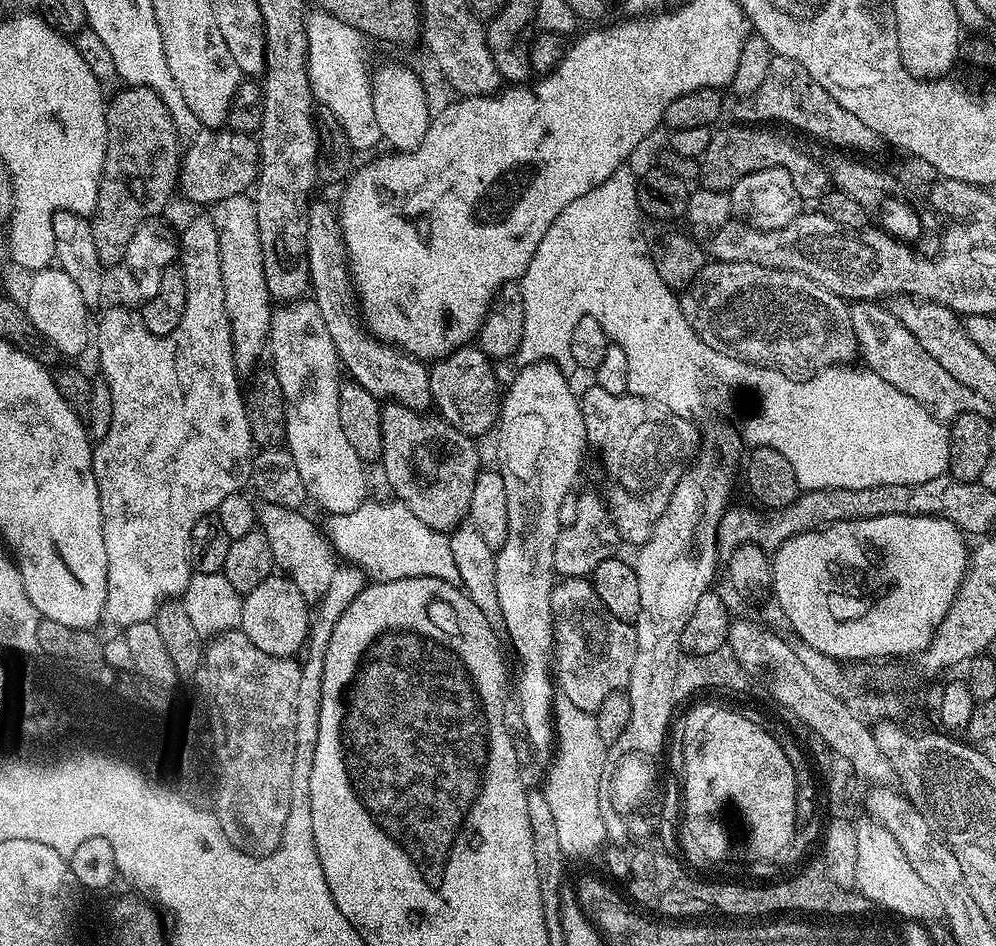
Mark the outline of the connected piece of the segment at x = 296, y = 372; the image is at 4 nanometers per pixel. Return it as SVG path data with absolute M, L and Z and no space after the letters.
M306 298L292 305L283 307L286 308L283 312L280 310L273 311L271 318L271 330L268 333L268 356L272 358L272 364L270 364L272 371L278 378L279 386L282 388L284 405L287 407L286 418L287 418L287 438L285 440L285 445L290 452L291 456L294 458L294 462L297 463L297 469L301 472L302 482L306 485L306 490L308 492L309 499L315 504L315 502L326 511L327 515L337 516L338 514L348 514L353 513L354 510L358 510L358 506L364 504L365 500L369 497L370 492L368 492L368 480L366 478L366 468L365 461L363 461L360 455L357 454L354 446L347 441L346 434L343 433L342 420L341 420L341 410L340 410L340 386L342 383L342 365L340 362L340 357L337 354L337 348L334 346L334 340L330 336L330 330L326 327L326 322L323 321L322 312L318 310L318 306L315 299Z

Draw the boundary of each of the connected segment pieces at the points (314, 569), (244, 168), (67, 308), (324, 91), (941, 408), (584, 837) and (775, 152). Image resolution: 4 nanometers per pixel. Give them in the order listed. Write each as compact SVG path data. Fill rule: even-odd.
M261 503L258 508L258 528L266 534L272 550L275 567L302 590L310 602L319 602L329 589L330 581L338 565L338 557L332 550L327 535L303 511Z
M204 128L193 140L187 141L180 161L178 192L188 196L192 204L211 206L231 196L247 193L259 174L260 145L256 136Z
M59 266L41 268L28 284L28 300L23 301L24 309L30 314L30 322L38 326L41 334L56 347L57 353L64 356L80 356L90 348L90 309L82 298L82 290Z
M319 10L307 17L308 77L315 103L329 108L357 153L368 152L382 137L372 97L373 73L368 72L368 44L363 32Z
M855 301L850 307L851 326L855 332L857 349L861 361L866 362L865 367L876 374L888 384L894 386L899 392L906 393L914 401L918 401L932 415L939 420L948 422L959 417L962 413L975 412L980 404L979 397L968 386L954 378L948 370L939 365L936 358L931 357L914 334L902 326L900 320L875 301Z
M557 699L554 705L554 727L556 765L548 776L546 795L550 810L554 813L554 823L558 826L558 843L562 845L562 854L569 861L584 860L605 847L600 812L597 811L597 791L606 763L606 745L602 742L595 715L578 710L578 706L568 699Z
M736 126L740 128L716 128L710 138L710 146L706 146L704 155L699 157L700 178L699 183L710 190L728 192L734 185L746 178L746 174L754 174L758 170L766 169L786 169L794 180L794 186L798 190L801 201L819 201L820 197L830 188L829 169L819 164L806 149L800 148L799 142L790 137L783 136L780 132L771 132L768 126Z

